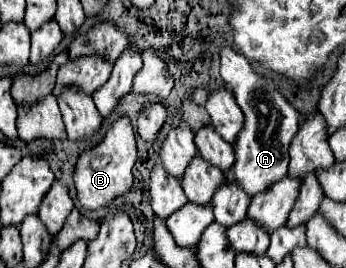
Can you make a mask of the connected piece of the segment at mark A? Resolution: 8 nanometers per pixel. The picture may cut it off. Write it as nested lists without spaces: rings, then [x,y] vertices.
[[[230,46],[220,48],[220,76],[224,78],[226,86],[234,92],[234,98],[240,110],[244,112],[244,128],[240,130],[240,136],[236,138],[234,144],[236,162],[232,166],[232,172],[234,178],[244,188],[244,192],[254,196],[286,176],[290,162],[288,148],[290,140],[296,134],[296,128],[300,126],[298,124],[300,114],[292,106],[292,102],[284,98],[274,80],[254,72],[252,64]]]

